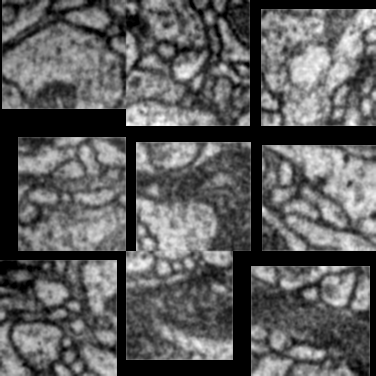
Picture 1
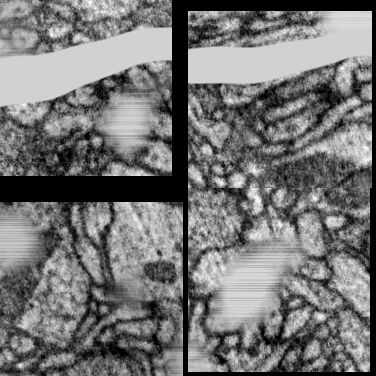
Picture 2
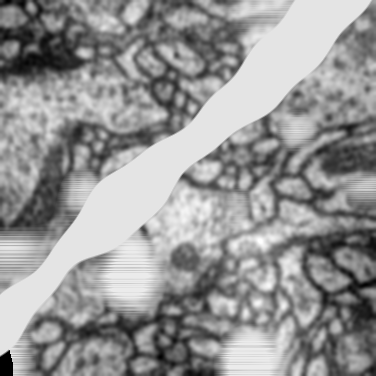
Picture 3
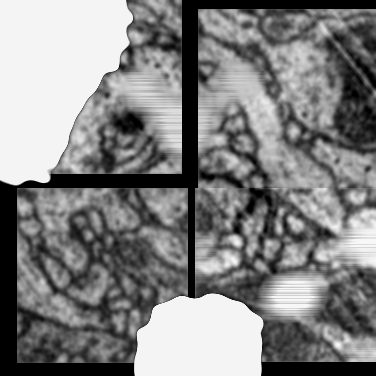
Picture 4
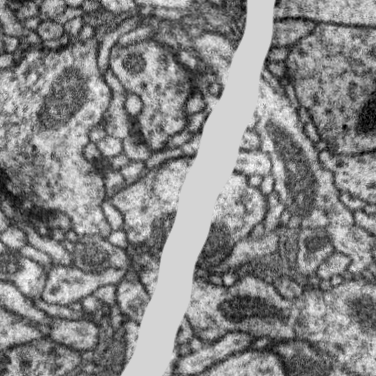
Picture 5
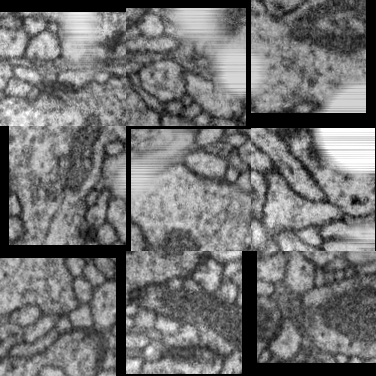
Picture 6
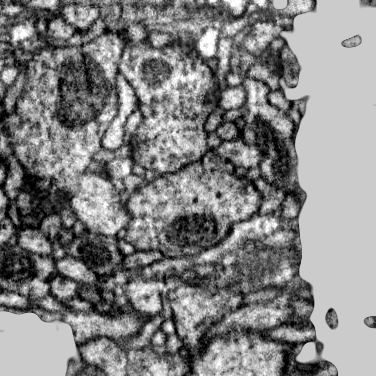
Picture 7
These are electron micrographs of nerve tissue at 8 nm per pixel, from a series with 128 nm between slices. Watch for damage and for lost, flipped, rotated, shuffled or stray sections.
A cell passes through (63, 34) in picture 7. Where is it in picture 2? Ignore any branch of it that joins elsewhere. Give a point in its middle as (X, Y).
(15, 9)

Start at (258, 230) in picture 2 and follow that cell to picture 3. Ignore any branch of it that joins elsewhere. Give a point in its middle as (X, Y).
(299, 221)

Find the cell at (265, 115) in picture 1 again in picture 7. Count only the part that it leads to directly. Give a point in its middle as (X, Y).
(31, 240)

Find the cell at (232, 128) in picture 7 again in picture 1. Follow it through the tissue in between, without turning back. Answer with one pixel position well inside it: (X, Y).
(120, 4)

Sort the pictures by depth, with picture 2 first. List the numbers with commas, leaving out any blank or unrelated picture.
2, 3, 6, 1, 4, 5, 7

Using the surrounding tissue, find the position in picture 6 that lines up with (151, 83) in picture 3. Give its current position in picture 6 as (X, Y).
(158, 103)

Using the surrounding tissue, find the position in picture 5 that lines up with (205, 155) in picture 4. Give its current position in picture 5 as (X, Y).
(179, 139)

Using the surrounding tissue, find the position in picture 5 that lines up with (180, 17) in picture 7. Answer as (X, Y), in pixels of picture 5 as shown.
(153, 6)

